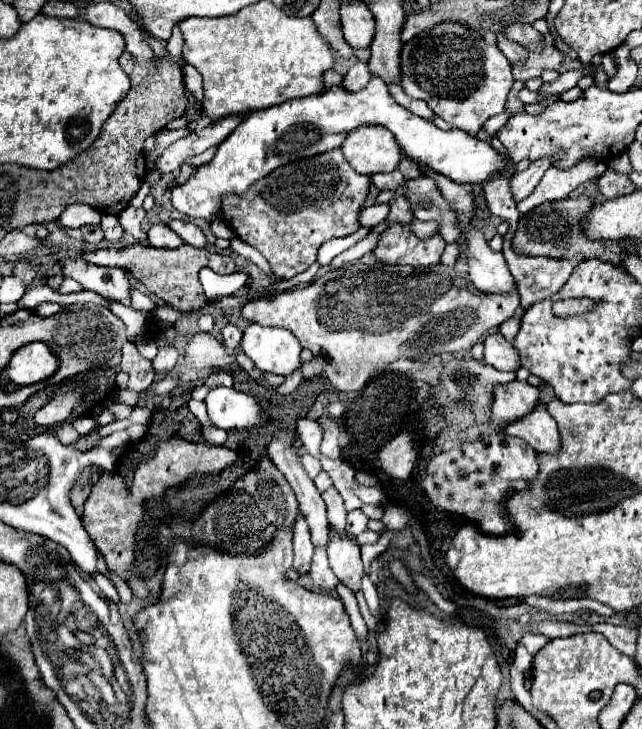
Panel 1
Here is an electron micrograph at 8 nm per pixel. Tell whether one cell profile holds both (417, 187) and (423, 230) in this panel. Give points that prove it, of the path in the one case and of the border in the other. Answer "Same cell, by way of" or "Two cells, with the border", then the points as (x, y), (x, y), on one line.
Two cells, with the border (415, 220), (424, 222), (438, 221), (441, 224), (439, 235)

